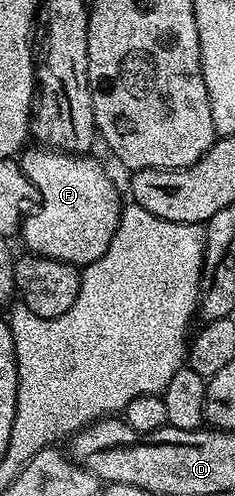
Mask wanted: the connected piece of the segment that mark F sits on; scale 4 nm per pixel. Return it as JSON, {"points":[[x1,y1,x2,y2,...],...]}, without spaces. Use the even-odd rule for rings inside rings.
{"points":[[45,147,33,148,27,148,21,154,20,164,24,175,30,180,33,192,42,202,31,217,29,214,23,220,20,238,22,237,23,243,30,248,27,250,33,256,56,259,75,267,91,265,96,259,100,259,100,255,104,255,104,251,108,251,112,235,116,235,116,227,122,218,124,197,122,201,113,179,106,174,105,167,94,158,94,155,59,153,56,149]]}

